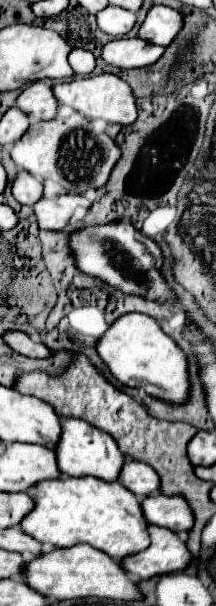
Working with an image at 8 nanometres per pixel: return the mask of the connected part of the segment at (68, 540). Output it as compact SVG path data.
M59 475L55 481L39 481L31 487L35 505L19 523L23 533L37 539L45 551L53 547L73 547L87 543L109 553L119 561L125 555L147 549L147 521L141 513L139 499L127 491L119 481L97 481L97 477L67 477Z

